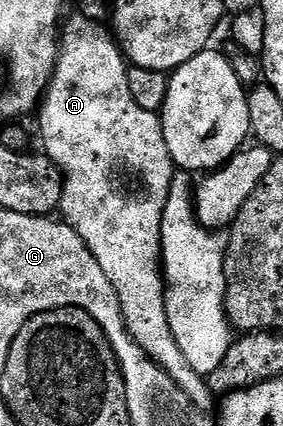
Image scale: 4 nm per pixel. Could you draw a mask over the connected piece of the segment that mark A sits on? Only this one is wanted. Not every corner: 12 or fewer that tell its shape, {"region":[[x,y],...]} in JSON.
{"region":[[103,21],[63,23],[38,110],[59,213],[199,410],[166,320],[174,163]]}

